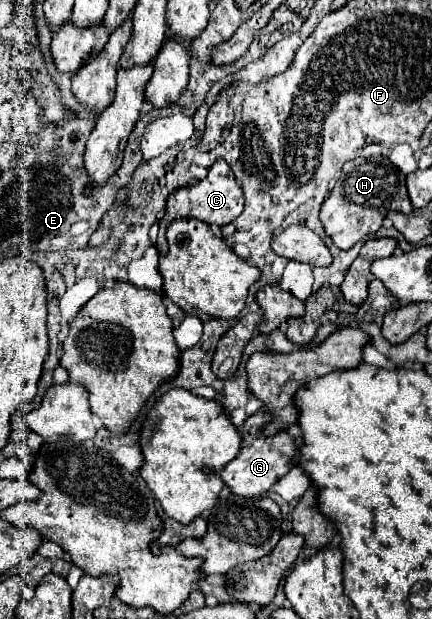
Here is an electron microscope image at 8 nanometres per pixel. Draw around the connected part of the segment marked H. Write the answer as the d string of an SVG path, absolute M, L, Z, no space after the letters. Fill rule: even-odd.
M373 155L369 159L353 159L343 165L335 189L321 205L319 219L335 247L351 249L357 241L377 233L389 211L411 213L411 199L405 189L405 177L399 169L395 169L395 165L391 165L387 157Z

